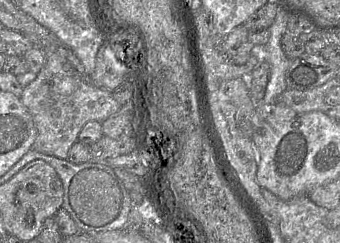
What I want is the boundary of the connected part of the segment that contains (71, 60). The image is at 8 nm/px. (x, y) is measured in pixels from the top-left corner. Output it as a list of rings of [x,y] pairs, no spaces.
[[[63,45],[43,46],[45,62],[35,80],[23,88],[21,101],[30,113],[37,130],[37,137],[32,149],[59,159],[67,159],[69,149],[77,141],[83,126],[89,121],[103,122],[117,114],[121,105],[114,99],[112,92],[96,87],[73,51]]]

